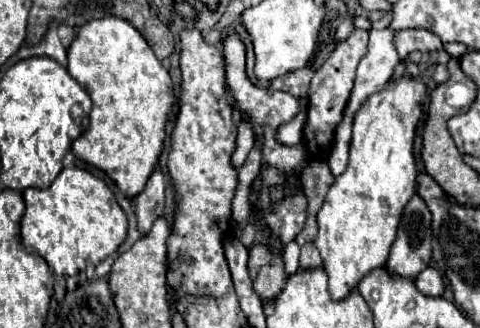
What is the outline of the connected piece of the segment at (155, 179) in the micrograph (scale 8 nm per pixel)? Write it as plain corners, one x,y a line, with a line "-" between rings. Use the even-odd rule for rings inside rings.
155,169
147,181
145,191
135,197
135,215
141,235
147,235
151,231
153,221
163,217
163,207
165,207
165,179
161,169

